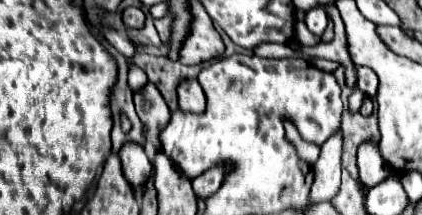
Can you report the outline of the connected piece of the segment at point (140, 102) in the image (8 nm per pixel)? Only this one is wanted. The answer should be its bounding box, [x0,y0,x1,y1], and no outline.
[133,83,171,149]

